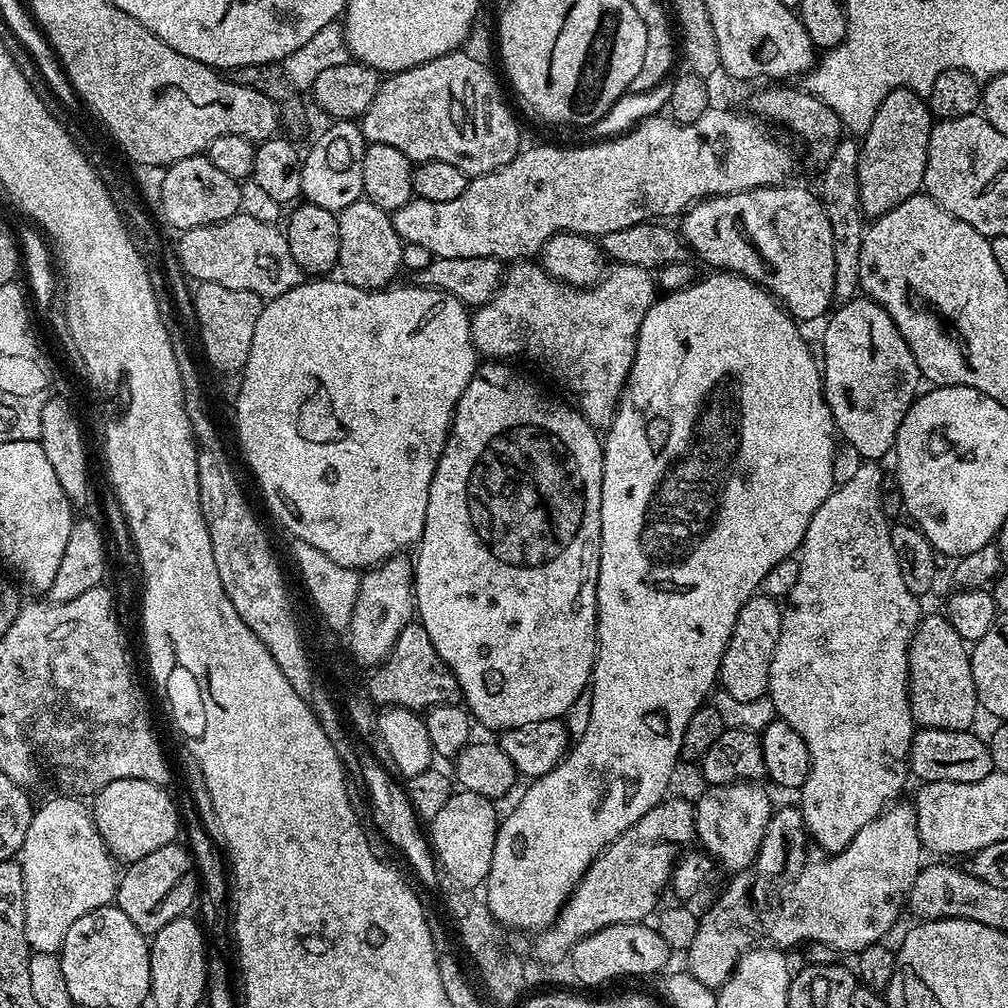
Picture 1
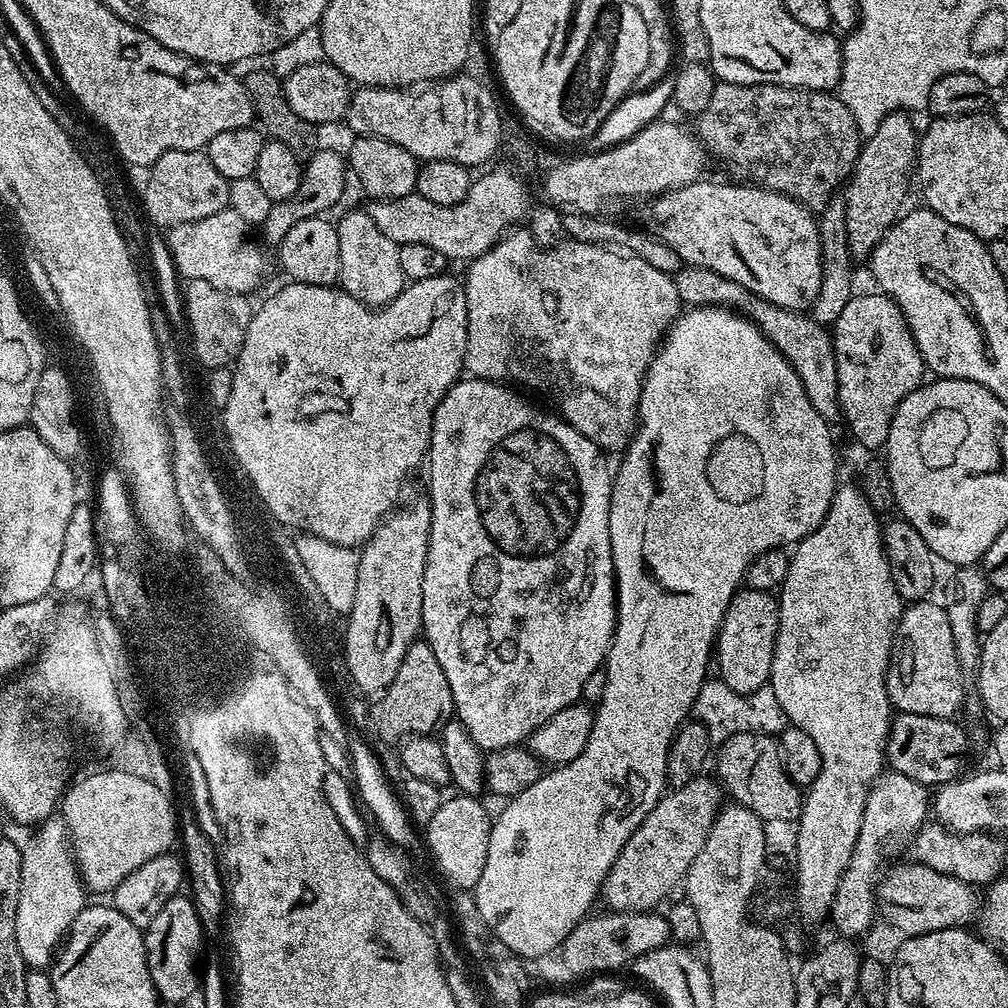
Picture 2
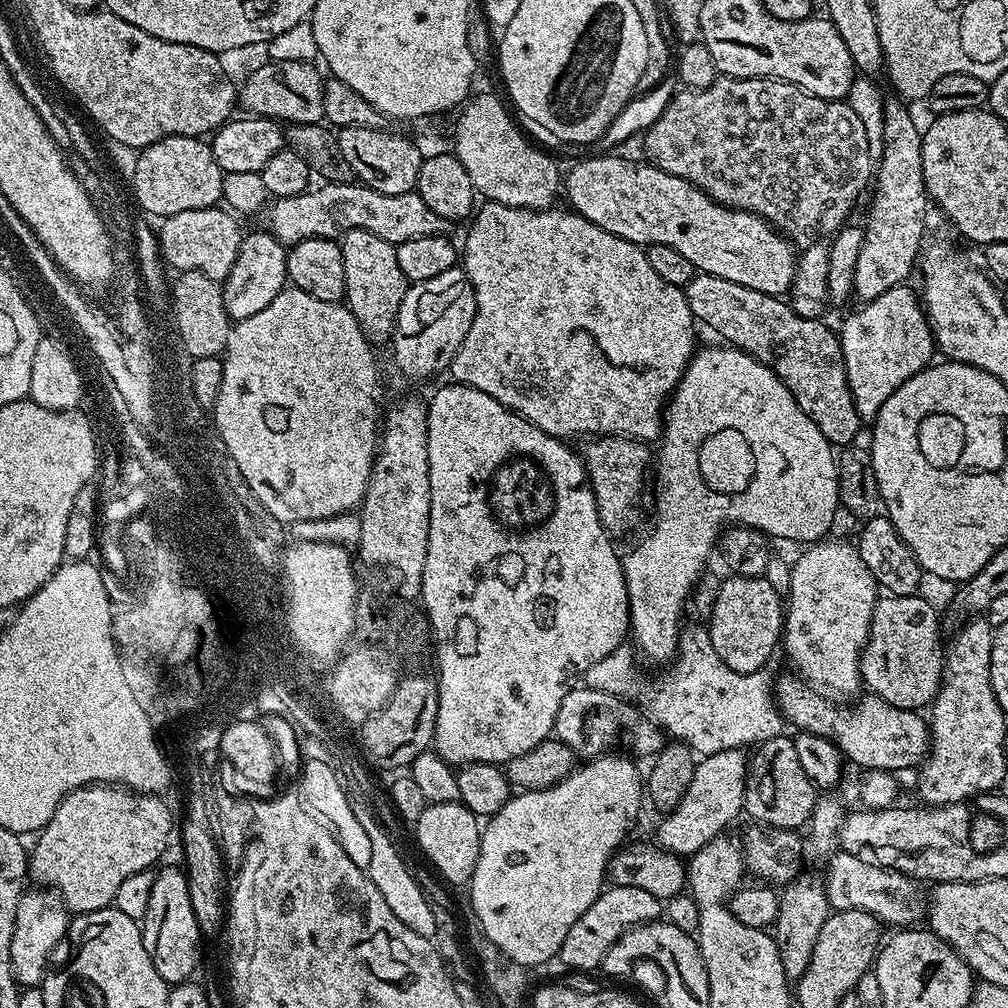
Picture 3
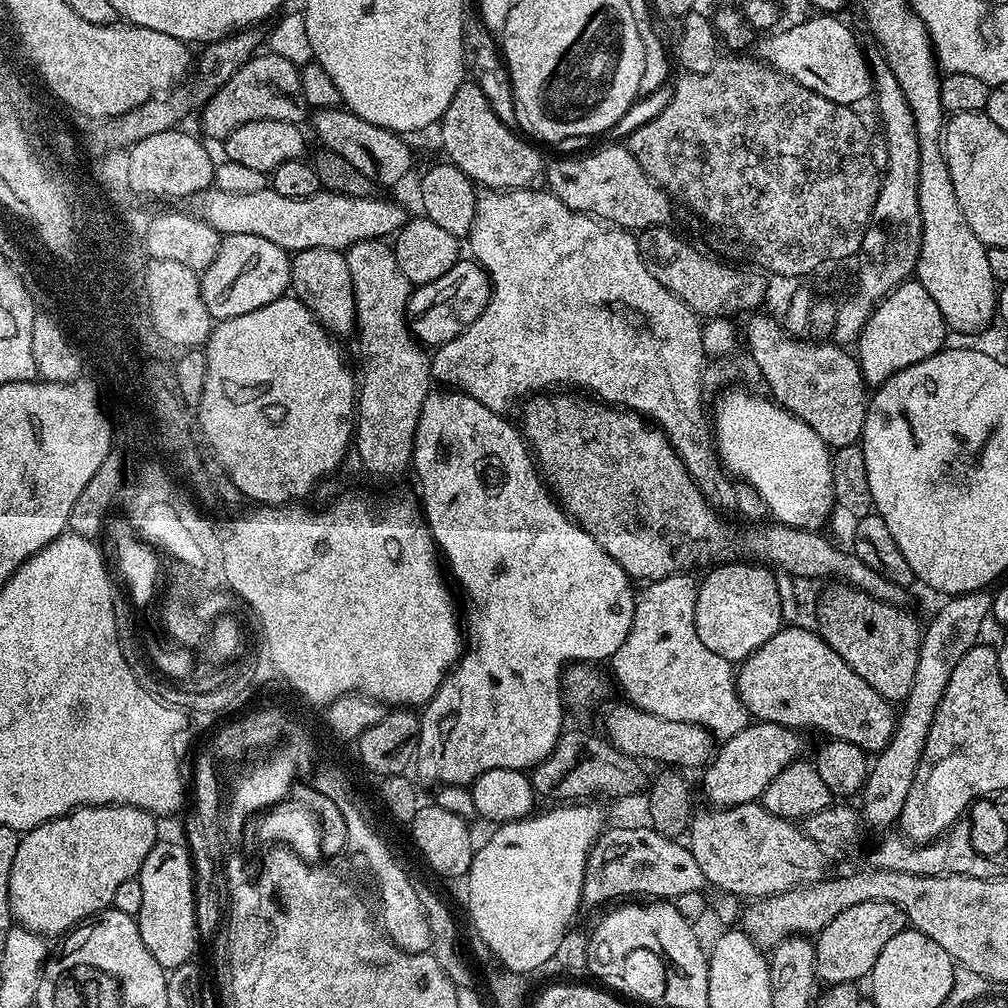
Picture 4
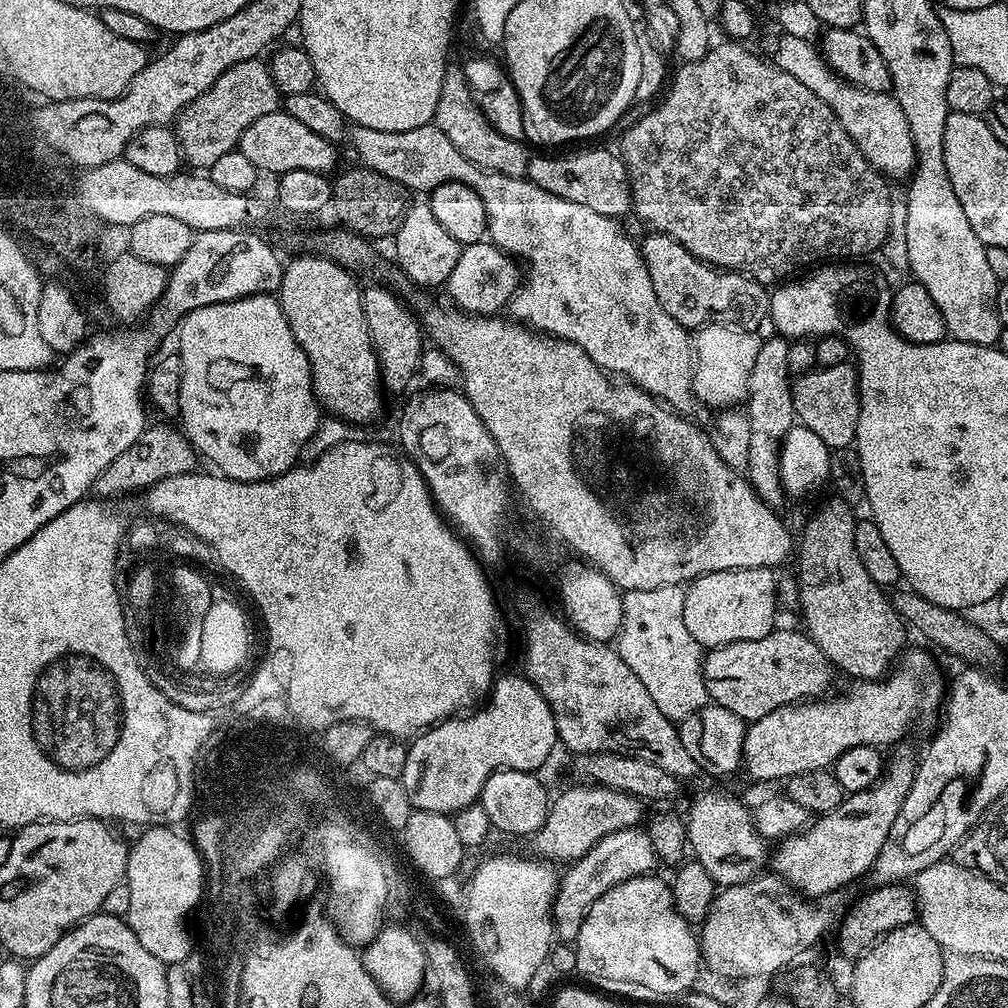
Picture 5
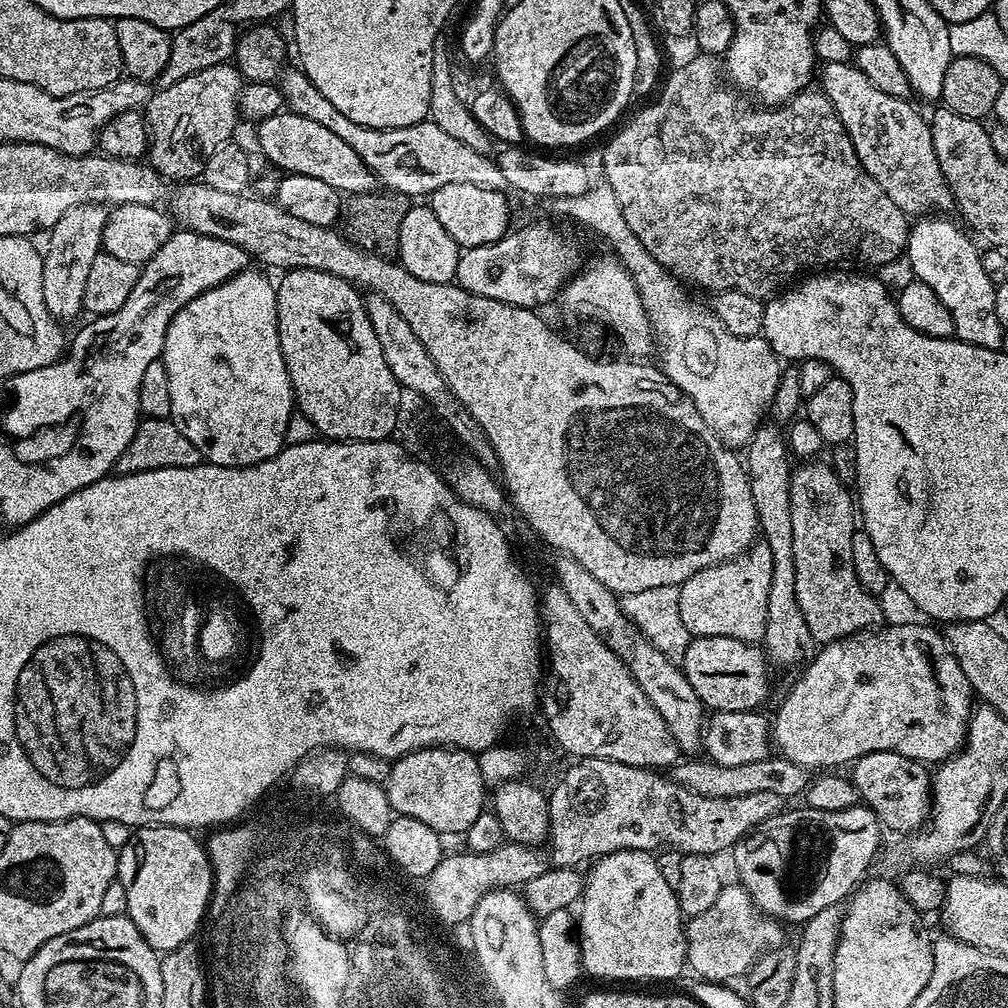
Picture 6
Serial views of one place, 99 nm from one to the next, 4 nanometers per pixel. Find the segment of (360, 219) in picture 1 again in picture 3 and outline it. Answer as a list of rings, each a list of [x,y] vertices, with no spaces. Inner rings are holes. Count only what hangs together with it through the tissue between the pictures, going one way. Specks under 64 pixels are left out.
[[[355,228],[344,233],[339,241],[342,250],[342,266],[344,267],[344,300],[348,308],[354,314],[354,318],[360,323],[360,328],[373,345],[387,341],[396,331],[396,319],[398,310],[402,306],[402,298],[408,293],[410,282],[402,274],[402,266],[398,266],[398,254],[396,245],[378,238],[378,234],[370,234],[365,228]]]

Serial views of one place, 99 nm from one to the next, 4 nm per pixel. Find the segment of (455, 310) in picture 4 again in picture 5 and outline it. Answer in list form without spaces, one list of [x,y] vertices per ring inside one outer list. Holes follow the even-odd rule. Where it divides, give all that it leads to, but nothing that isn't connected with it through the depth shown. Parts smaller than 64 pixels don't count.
[[[481,242],[463,245],[458,266],[454,266],[454,274],[450,274],[446,291],[452,299],[449,301],[460,311],[471,312],[478,316],[490,316],[507,309],[508,301],[520,291],[521,283],[521,265],[495,244]]]

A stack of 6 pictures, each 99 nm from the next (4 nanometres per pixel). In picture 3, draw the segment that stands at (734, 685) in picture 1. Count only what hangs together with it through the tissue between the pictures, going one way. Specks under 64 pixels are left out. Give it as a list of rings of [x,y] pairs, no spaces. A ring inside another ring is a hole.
[[[764,576],[727,577],[729,580],[716,592],[716,601],[712,604],[712,617],[706,621],[706,627],[722,661],[731,670],[750,674],[769,663],[772,651],[777,651],[782,640],[785,605],[782,596],[776,593],[774,585]]]

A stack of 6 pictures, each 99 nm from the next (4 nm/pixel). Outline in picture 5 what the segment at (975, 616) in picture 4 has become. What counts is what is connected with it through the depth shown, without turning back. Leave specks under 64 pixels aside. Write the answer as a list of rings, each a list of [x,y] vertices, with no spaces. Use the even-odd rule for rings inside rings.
[[[901,742],[895,745],[889,752],[891,754],[887,755],[885,759],[884,773],[879,780],[876,780],[871,786],[869,786],[864,791],[858,791],[854,793],[849,793],[845,800],[840,803],[834,810],[830,812],[821,813],[814,821],[811,821],[807,828],[802,832],[796,832],[794,835],[790,835],[782,838],[779,841],[779,844],[775,847],[774,850],[774,860],[776,856],[776,868],[774,868],[775,873],[780,876],[781,879],[787,880],[789,884],[792,885],[795,890],[803,893],[809,898],[819,898],[822,896],[827,896],[828,894],[836,891],[841,891],[846,888],[850,882],[860,879],[868,872],[871,871],[871,866],[874,861],[877,860],[877,856],[880,850],[882,850],[882,845],[886,840],[886,835],[890,832],[890,827],[893,826],[894,819],[898,816],[898,810],[902,808],[902,803],[906,800],[906,794],[910,792],[910,786],[913,785],[913,780],[916,777],[916,766],[918,763],[918,752],[915,752],[912,745],[908,744],[909,742]]]

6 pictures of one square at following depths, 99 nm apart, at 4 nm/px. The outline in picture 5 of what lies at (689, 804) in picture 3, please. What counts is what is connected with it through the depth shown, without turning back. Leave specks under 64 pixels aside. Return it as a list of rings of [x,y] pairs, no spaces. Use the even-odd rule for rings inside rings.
[[[916,648],[905,651],[898,663],[881,680],[861,680],[851,685],[849,692],[841,696],[829,695],[827,698],[813,698],[807,702],[787,704],[766,718],[751,721],[744,730],[743,771],[748,771],[756,780],[787,781],[789,776],[797,776],[819,768],[831,769],[846,750],[854,746],[870,744],[873,746],[895,746],[905,739],[915,720],[924,720],[936,711],[941,711],[946,696],[946,684],[940,681],[940,668],[928,652]]]

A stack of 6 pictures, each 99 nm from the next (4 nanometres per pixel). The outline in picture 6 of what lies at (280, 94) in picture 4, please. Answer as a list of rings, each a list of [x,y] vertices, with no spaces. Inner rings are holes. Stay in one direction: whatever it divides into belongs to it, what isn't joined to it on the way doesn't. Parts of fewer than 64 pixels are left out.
[[[232,62],[206,66],[198,74],[157,87],[142,112],[148,124],[146,160],[152,169],[175,182],[192,182],[203,177],[210,154],[233,139],[241,87],[240,69]]]

